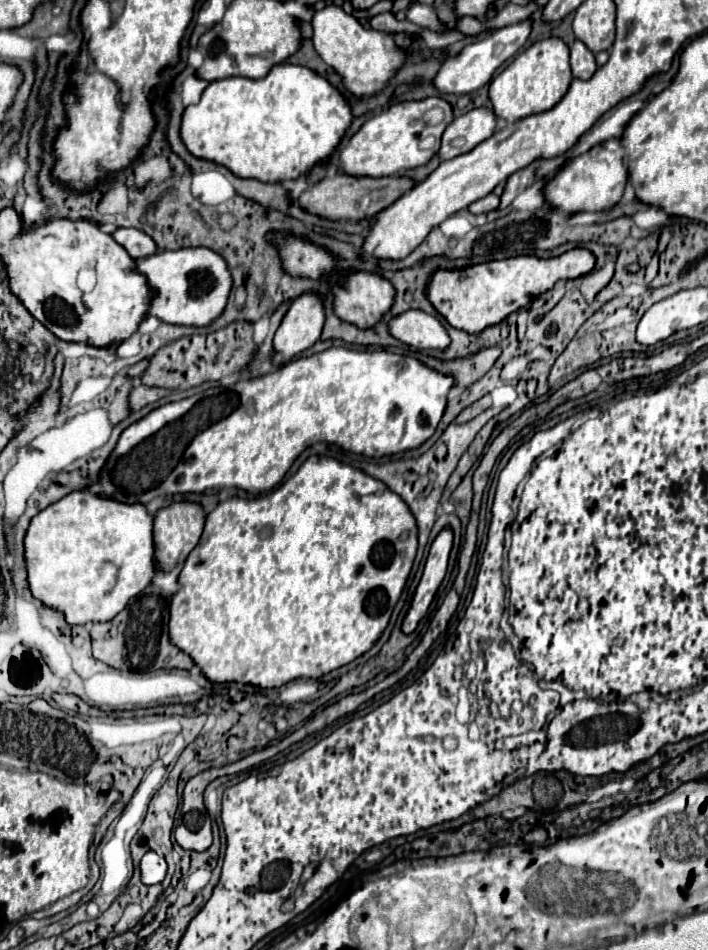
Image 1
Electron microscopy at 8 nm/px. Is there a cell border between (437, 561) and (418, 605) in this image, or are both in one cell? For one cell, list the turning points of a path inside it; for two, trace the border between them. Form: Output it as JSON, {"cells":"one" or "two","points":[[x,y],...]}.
{"cells":"one","points":[[416,604]]}

